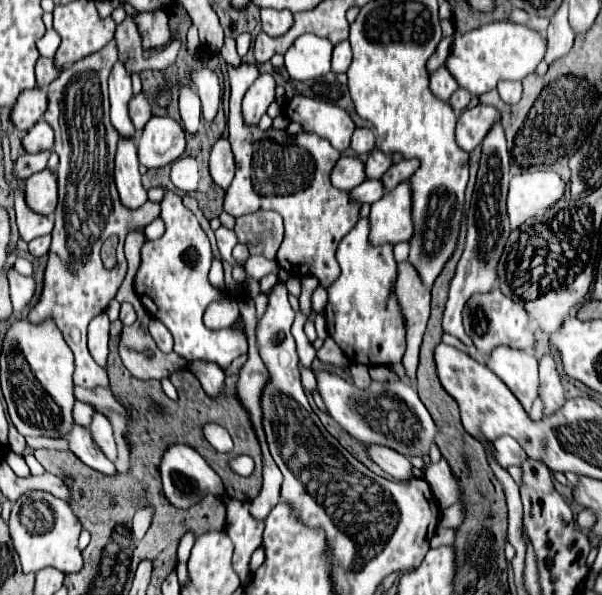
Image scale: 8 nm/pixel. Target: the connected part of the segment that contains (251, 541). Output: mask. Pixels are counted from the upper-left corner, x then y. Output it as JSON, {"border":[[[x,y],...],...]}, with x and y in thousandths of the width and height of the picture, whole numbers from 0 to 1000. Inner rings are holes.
{"border":[[[380,839],[377,845],[377,899],[390,916],[387,956],[394,963],[414,963],[417,929],[434,916],[437,876],[427,876],[414,862],[414,845]]]}

